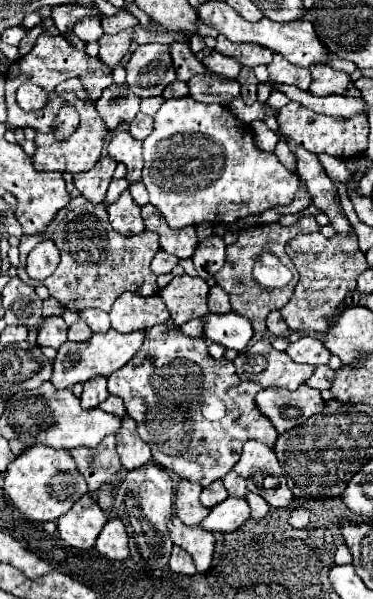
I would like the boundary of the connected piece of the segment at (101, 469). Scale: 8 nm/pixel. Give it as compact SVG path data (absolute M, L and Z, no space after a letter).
M107 435L95 449L79 447L69 451L75 459L79 471L89 483L89 491L99 489L111 475L121 469L119 457L115 453L115 435Z

